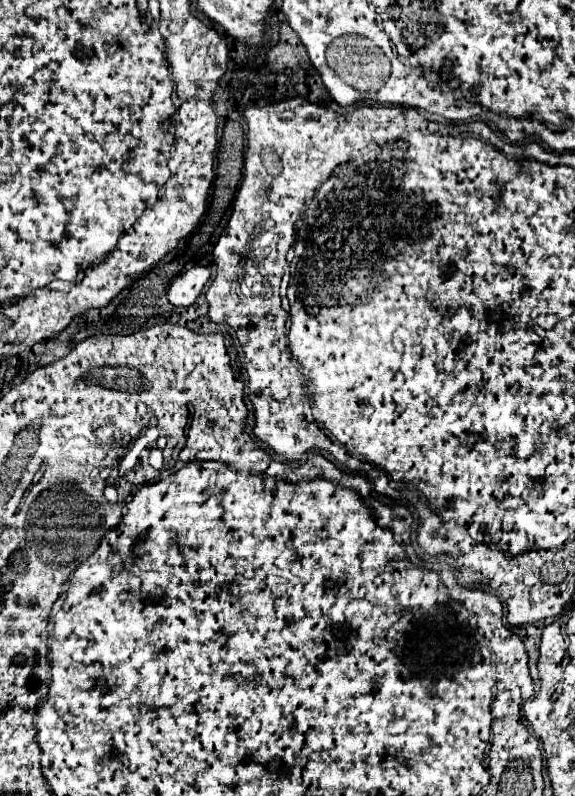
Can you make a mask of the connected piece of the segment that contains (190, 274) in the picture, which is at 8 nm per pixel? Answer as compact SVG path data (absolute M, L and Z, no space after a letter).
M195 265L191 269L187 269L185 273L181 273L169 287L167 291L167 299L173 305L183 305L189 307L195 303L195 299L199 297L201 289L205 287L205 283L209 281L211 273L207 267L203 265Z

